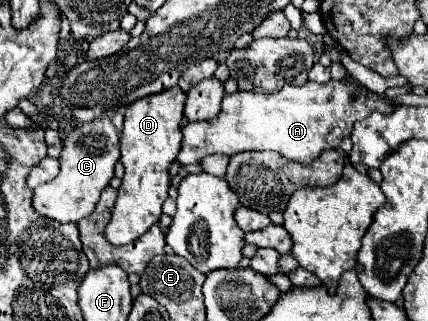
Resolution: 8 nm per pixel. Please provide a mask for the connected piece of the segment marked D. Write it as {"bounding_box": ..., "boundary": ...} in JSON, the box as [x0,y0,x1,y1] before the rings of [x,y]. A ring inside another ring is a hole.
{"bounding_box":[105,86,187,246],"boundary":[[[179,86],[135,100],[125,110],[125,126],[121,132],[121,162],[125,166],[123,184],[117,190],[117,202],[105,236],[111,244],[123,246],[143,236],[151,224],[159,222],[161,206],[167,200],[169,166],[181,150],[181,118],[187,92]]]}

